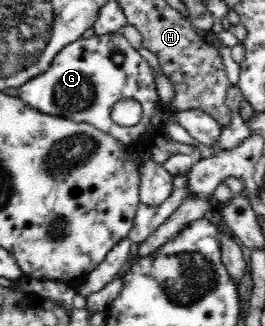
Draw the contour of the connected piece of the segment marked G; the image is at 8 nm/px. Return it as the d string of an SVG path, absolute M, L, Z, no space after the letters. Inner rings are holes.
M120 33L95 34L91 38L72 41L55 56L46 72L21 84L18 91L18 97L29 107L43 114L89 122L111 134L134 155L146 156L150 147L149 139L165 130L164 124L158 128L152 124L152 110L156 108L159 98L152 68ZM126 98L140 102L142 116L138 124L121 127L110 118L110 110L118 100ZM132 140L140 142L136 151L136 145L128 146Z

